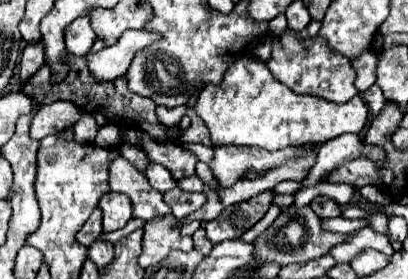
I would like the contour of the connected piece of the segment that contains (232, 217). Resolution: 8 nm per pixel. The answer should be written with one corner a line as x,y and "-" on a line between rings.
263,192
255,198
225,208
215,220
205,224
207,238
213,244
241,238
251,226
255,226
265,216
265,212
271,206
271,198
271,192

